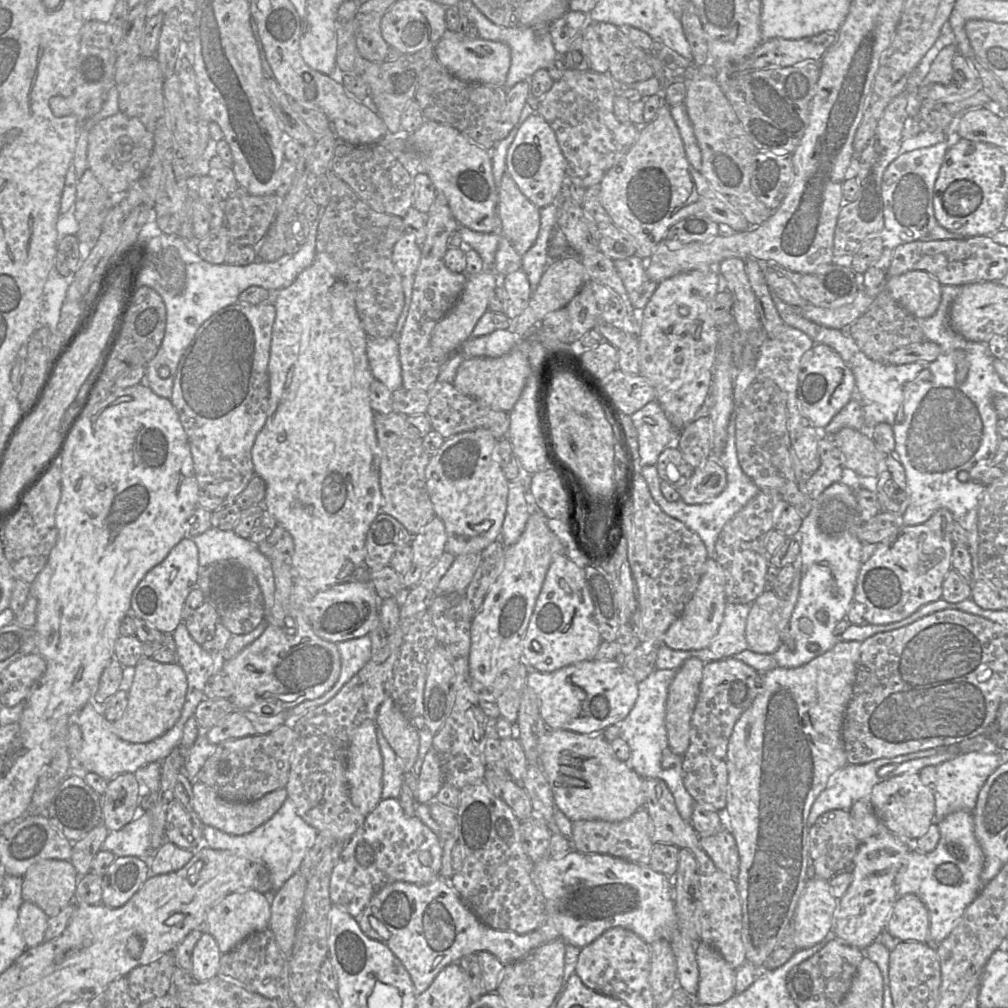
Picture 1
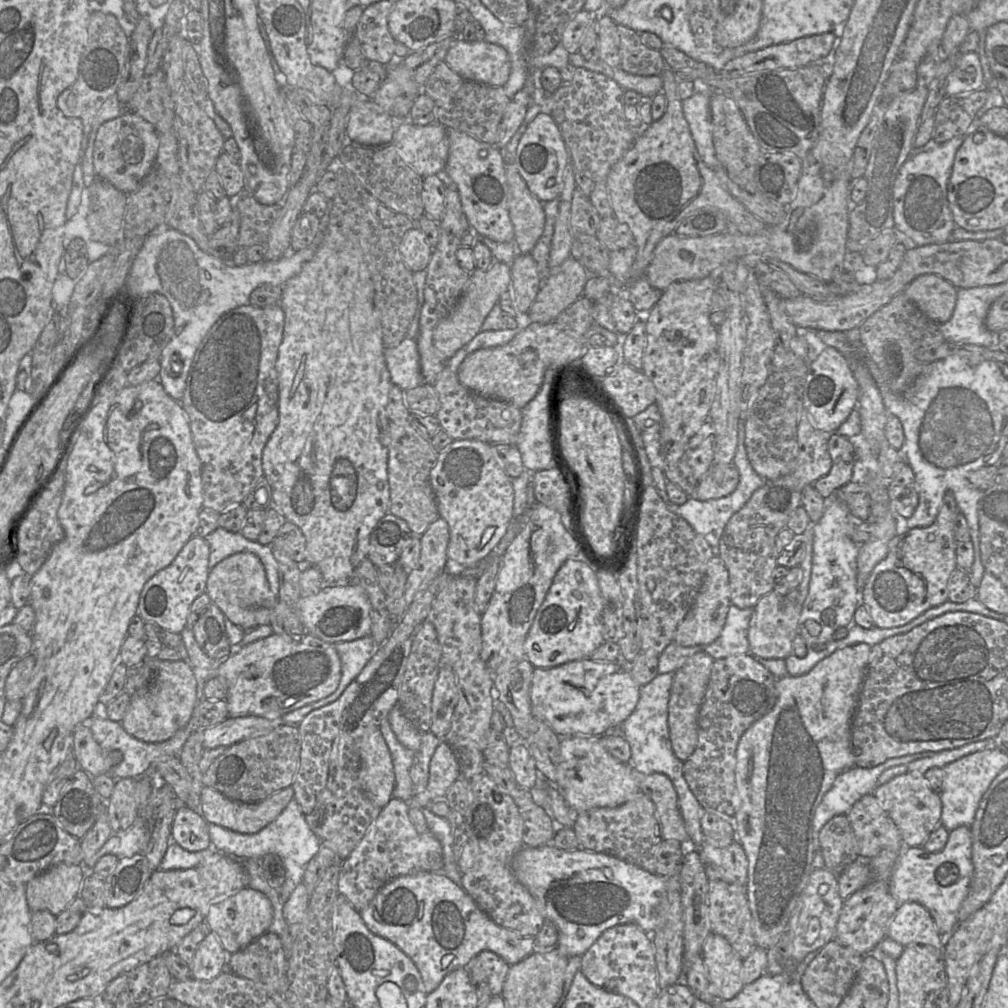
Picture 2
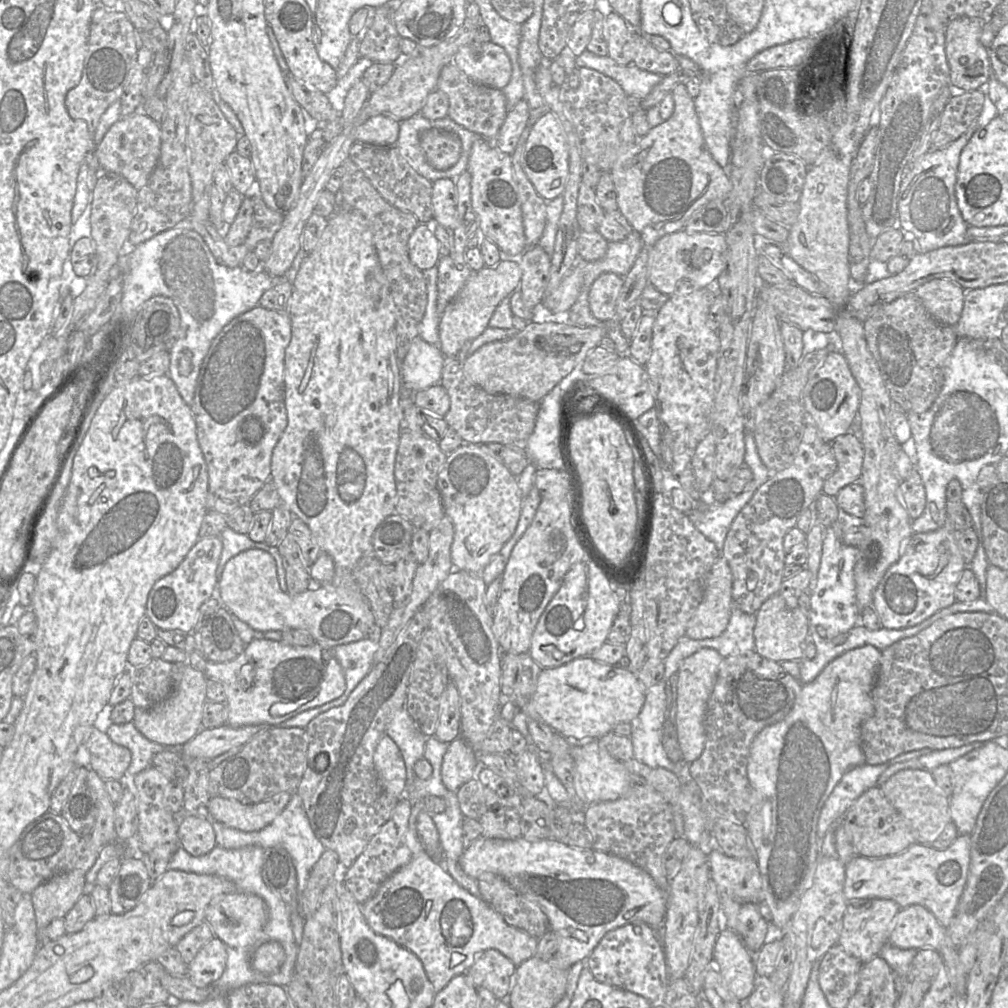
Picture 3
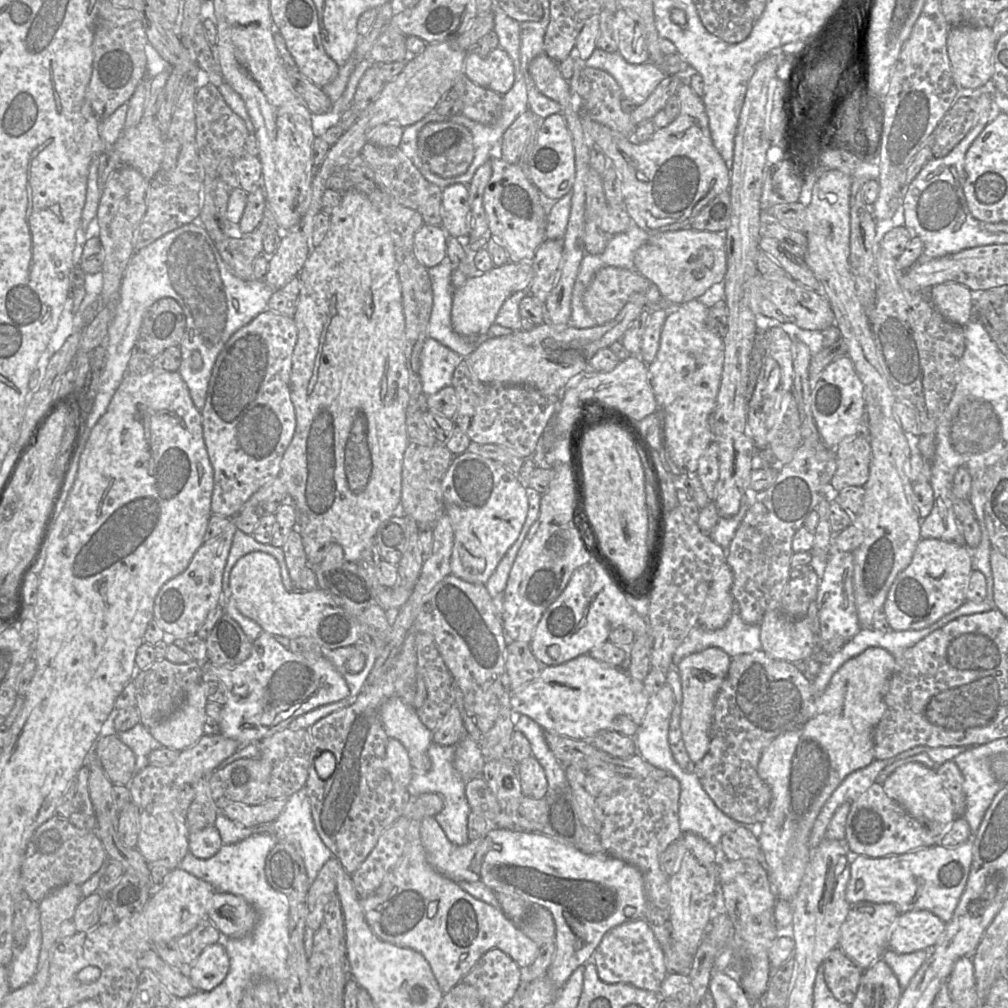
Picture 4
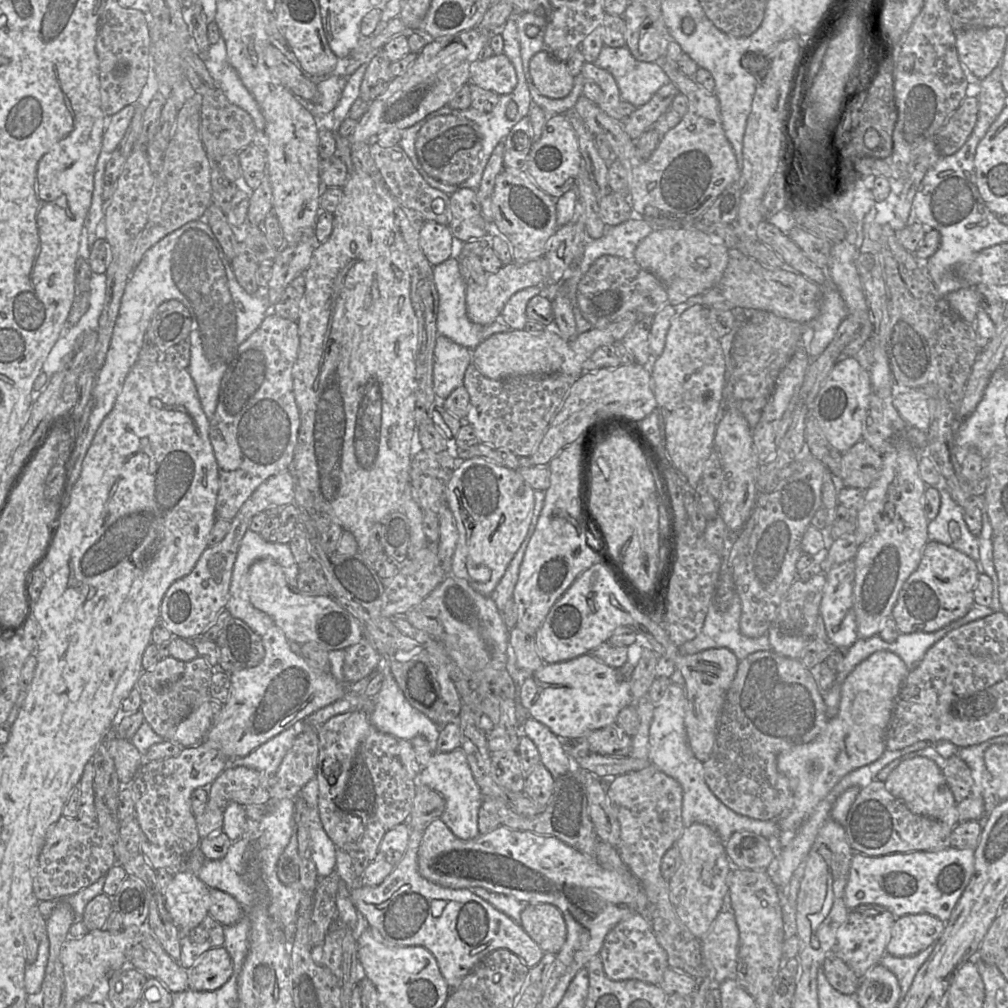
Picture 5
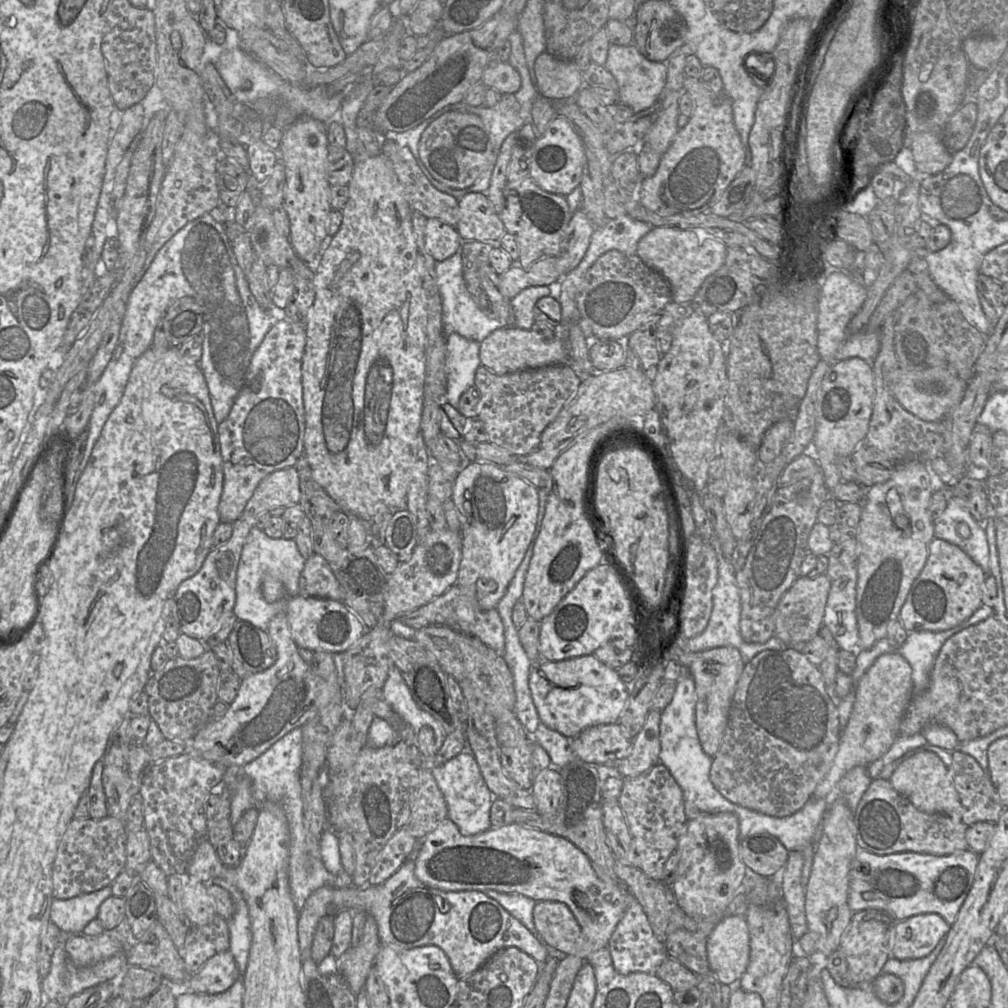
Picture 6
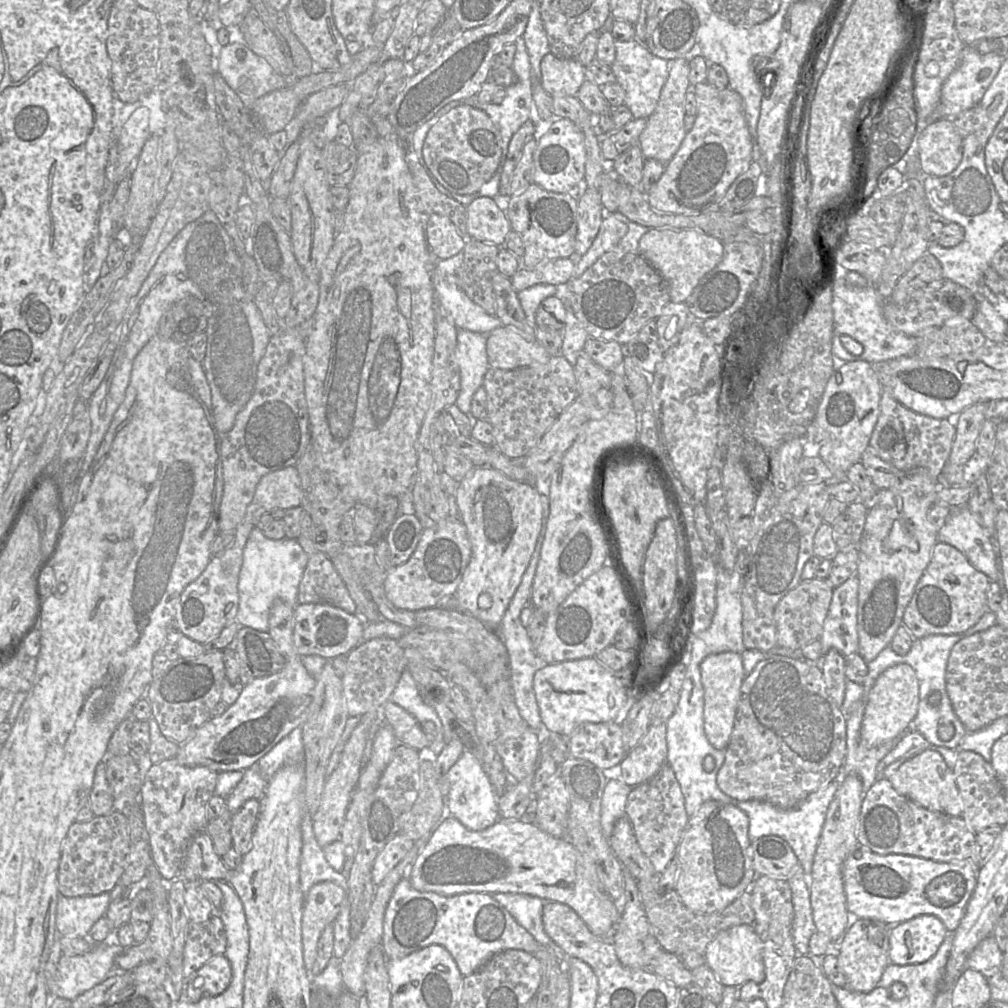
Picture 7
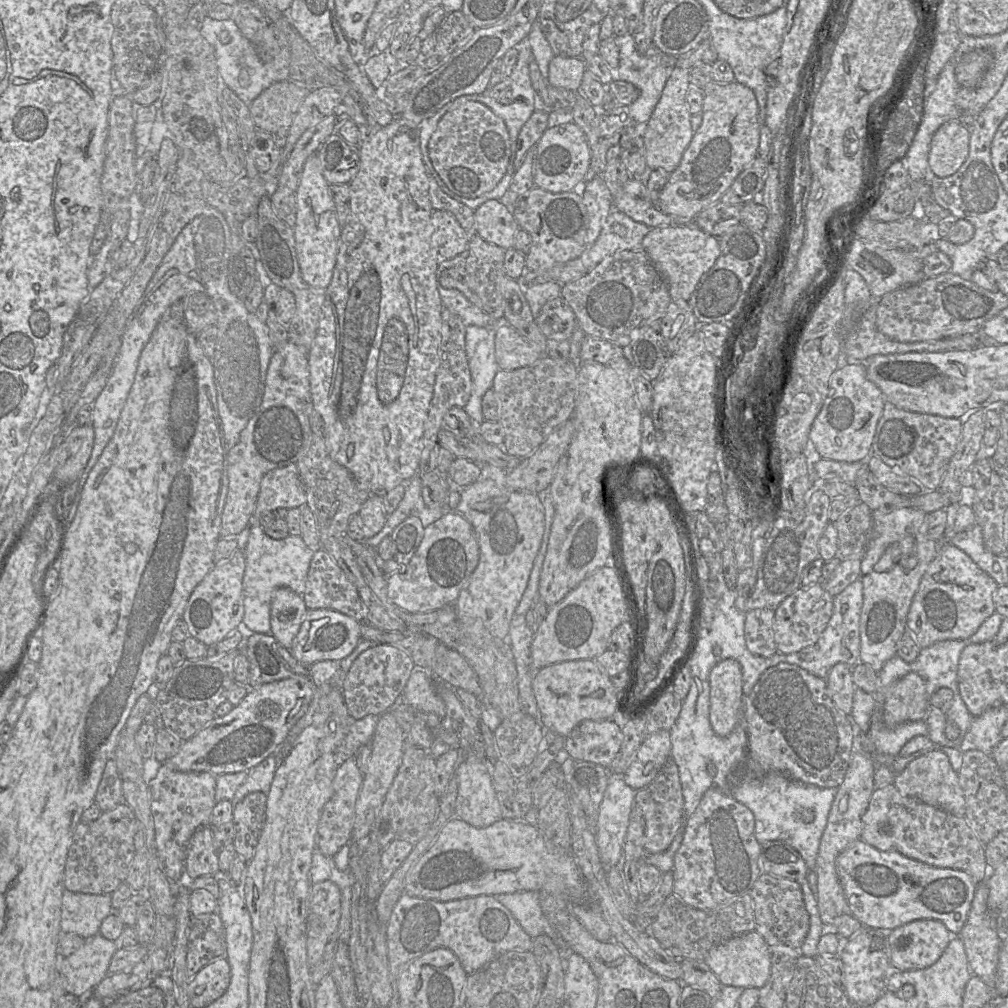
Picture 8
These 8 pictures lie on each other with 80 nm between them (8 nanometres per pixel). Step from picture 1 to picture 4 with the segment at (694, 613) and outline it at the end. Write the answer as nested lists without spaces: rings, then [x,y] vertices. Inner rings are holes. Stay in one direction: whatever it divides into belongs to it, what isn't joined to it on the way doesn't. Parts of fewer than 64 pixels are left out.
[[[725,562],[713,577],[703,610],[699,616],[699,626],[708,631],[723,628],[729,621],[734,598],[732,595],[733,572]]]

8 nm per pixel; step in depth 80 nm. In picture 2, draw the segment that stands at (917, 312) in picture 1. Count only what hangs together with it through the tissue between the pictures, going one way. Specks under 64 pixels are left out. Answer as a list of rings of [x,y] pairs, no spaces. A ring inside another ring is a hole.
[[[936,274],[916,277],[904,290],[905,294],[930,320],[947,322],[955,309],[957,288]]]

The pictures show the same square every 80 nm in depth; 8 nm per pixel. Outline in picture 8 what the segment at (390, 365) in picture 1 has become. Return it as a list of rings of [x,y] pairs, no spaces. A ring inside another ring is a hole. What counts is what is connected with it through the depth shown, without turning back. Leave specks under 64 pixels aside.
[[[493,326],[466,327],[465,350],[472,379],[472,393],[463,409],[475,425],[484,421],[482,397],[487,390],[492,389],[493,379],[500,370],[495,357],[495,329]]]

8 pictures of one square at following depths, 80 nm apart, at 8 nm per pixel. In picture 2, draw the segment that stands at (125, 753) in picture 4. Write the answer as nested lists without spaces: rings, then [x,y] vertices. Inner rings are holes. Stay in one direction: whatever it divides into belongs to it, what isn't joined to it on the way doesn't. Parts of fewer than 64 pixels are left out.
[[[83,723],[77,725],[74,730],[72,750],[79,768],[91,777],[108,775],[123,758],[119,750],[107,751],[101,748],[91,729]]]

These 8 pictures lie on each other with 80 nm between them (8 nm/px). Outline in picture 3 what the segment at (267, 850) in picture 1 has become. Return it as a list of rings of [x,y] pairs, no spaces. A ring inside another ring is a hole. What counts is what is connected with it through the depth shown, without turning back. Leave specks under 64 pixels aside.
[[[294,792],[284,810],[266,827],[254,832],[244,832],[225,826],[224,824],[212,820],[211,824],[215,832],[216,845],[225,849],[239,849],[248,846],[260,846],[264,849],[272,847],[282,847],[291,855],[297,873],[298,893],[304,891],[311,869],[319,860],[325,846],[314,834],[307,814],[303,807],[301,797]]]

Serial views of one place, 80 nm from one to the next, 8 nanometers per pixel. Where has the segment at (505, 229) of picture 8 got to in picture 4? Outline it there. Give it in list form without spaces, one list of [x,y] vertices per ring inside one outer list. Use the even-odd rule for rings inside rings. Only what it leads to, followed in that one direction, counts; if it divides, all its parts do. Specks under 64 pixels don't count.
[[[452,184],[442,189],[442,225],[449,235],[467,237],[466,217],[469,211],[469,192],[467,185]]]

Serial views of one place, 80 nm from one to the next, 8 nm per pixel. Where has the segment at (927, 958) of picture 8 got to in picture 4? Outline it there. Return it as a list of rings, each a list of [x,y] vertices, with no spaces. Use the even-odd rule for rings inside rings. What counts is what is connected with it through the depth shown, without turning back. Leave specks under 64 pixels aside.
[[[930,911],[900,913],[890,932],[889,948],[901,954],[933,949],[945,930],[946,923]]]

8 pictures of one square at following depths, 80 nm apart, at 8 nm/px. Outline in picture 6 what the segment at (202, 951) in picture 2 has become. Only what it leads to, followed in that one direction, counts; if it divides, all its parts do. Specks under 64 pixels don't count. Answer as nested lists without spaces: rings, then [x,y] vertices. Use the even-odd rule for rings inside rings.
[[[229,951],[210,959],[194,974],[187,977],[186,989],[196,994],[215,995],[229,989],[238,978],[238,968]]]

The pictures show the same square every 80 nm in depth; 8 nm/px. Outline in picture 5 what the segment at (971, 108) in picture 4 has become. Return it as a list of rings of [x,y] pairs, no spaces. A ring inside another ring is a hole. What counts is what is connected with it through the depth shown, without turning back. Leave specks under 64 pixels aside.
[[[965,97],[935,135],[940,155],[957,152],[970,136],[977,120],[977,97]]]

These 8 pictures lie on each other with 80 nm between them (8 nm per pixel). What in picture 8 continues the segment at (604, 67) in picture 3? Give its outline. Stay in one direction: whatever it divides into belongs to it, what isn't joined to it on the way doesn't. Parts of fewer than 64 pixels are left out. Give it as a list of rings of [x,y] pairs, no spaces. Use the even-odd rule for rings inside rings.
[[[631,34],[614,36],[614,39],[619,48],[619,66],[612,69],[613,81],[629,82],[639,90],[639,97],[628,107],[633,122],[636,125],[646,125],[662,96],[666,82],[671,75],[672,67],[668,65],[668,57],[664,54],[640,55],[636,49],[634,36]]]

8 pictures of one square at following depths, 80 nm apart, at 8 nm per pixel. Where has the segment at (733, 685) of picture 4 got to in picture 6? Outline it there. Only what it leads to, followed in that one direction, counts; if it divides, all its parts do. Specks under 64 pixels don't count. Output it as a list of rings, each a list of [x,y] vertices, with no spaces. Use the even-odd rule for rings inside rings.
[[[787,648],[785,650],[764,650],[757,654],[743,668],[731,702],[728,723],[721,745],[712,758],[709,776],[715,789],[734,804],[772,817],[786,817],[800,810],[813,797],[816,787],[831,769],[838,752],[841,726],[837,701],[832,695],[829,695],[820,668],[812,664],[801,651]]]

